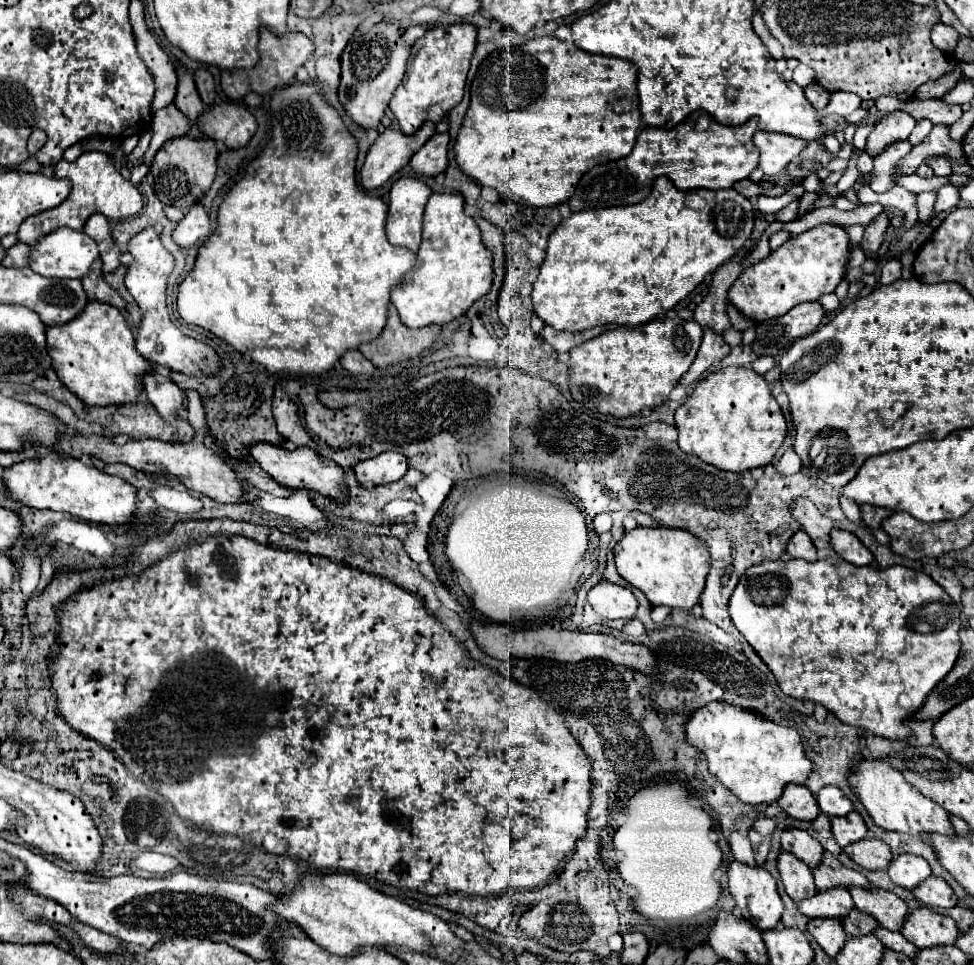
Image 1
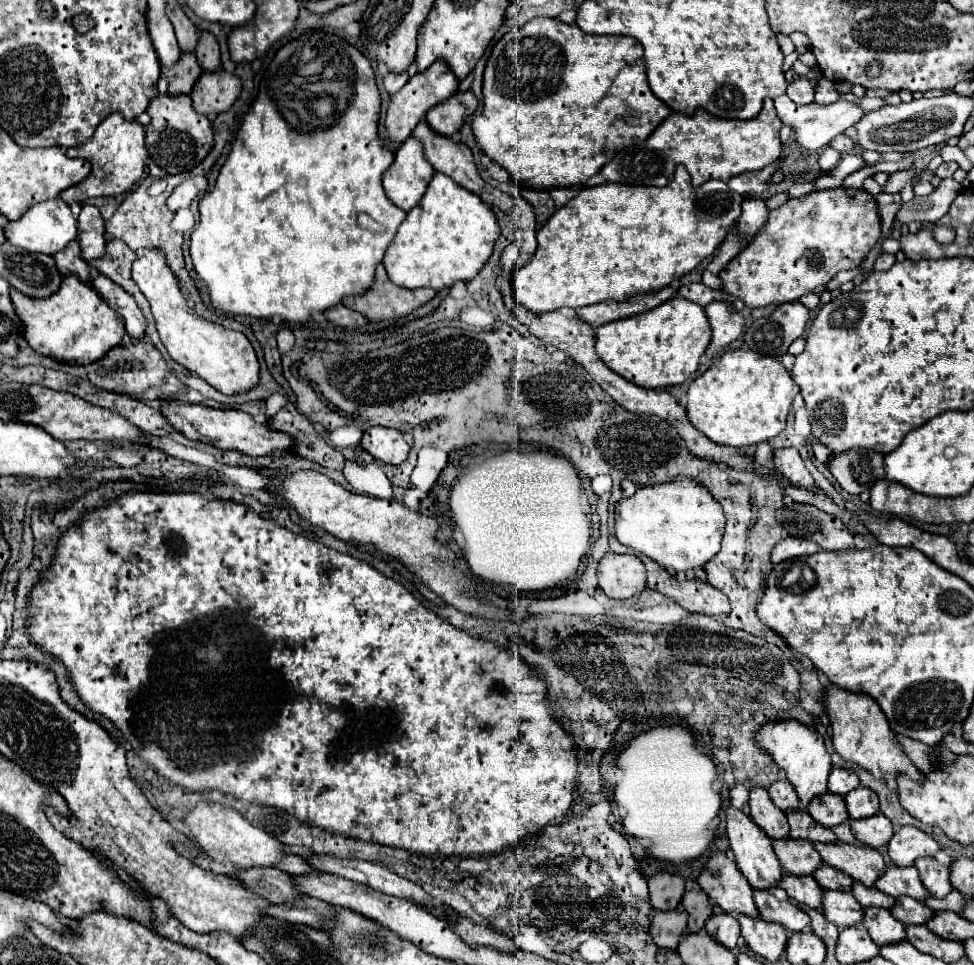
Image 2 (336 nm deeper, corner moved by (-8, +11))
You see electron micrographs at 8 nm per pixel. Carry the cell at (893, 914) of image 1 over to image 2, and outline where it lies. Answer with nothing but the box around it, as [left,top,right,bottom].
[814,841,886,887]

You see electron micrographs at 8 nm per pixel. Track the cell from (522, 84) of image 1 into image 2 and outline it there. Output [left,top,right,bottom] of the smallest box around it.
[472,17,672,191]

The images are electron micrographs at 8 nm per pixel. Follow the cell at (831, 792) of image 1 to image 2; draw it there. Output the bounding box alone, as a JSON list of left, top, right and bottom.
[828,767,860,795]

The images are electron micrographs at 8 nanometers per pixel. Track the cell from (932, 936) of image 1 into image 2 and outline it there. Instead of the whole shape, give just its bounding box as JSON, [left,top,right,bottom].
[876,867,930,903]

